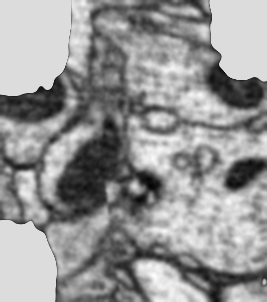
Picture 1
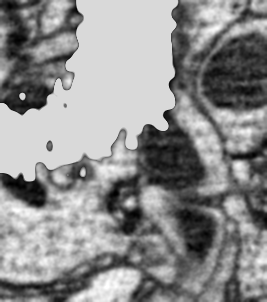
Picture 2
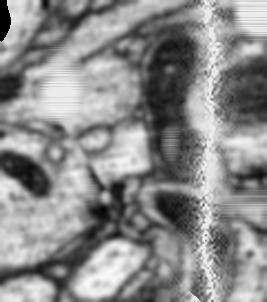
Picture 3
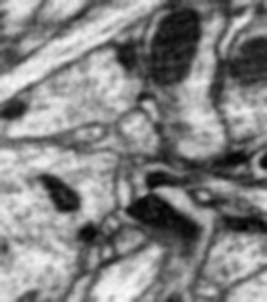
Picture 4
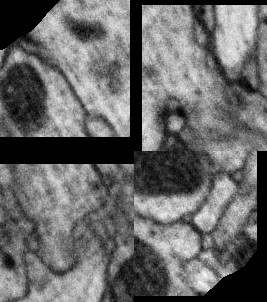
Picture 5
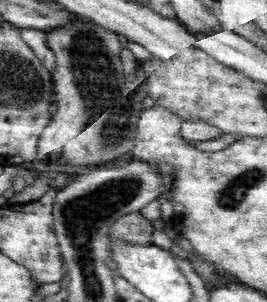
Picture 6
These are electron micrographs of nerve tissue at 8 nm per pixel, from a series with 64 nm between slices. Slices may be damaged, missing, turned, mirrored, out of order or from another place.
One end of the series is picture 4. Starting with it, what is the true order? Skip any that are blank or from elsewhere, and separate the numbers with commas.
4, 6, 3, 2, 1, 5

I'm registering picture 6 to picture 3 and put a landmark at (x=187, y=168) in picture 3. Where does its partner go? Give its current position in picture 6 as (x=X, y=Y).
(x=104, y=157)

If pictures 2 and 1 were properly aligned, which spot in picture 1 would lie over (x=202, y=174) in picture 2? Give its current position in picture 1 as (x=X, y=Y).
(x=65, y=185)

